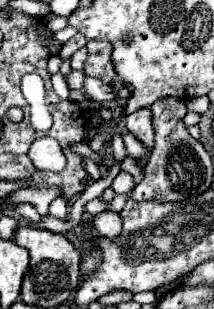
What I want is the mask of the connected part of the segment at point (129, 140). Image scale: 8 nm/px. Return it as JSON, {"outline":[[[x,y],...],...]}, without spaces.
{"outline":[[[126,132],[122,138],[124,138],[124,144],[126,144],[126,152],[128,152],[128,156],[140,160],[140,158],[144,156],[144,146],[142,146],[134,136],[128,136],[128,132]]]}

